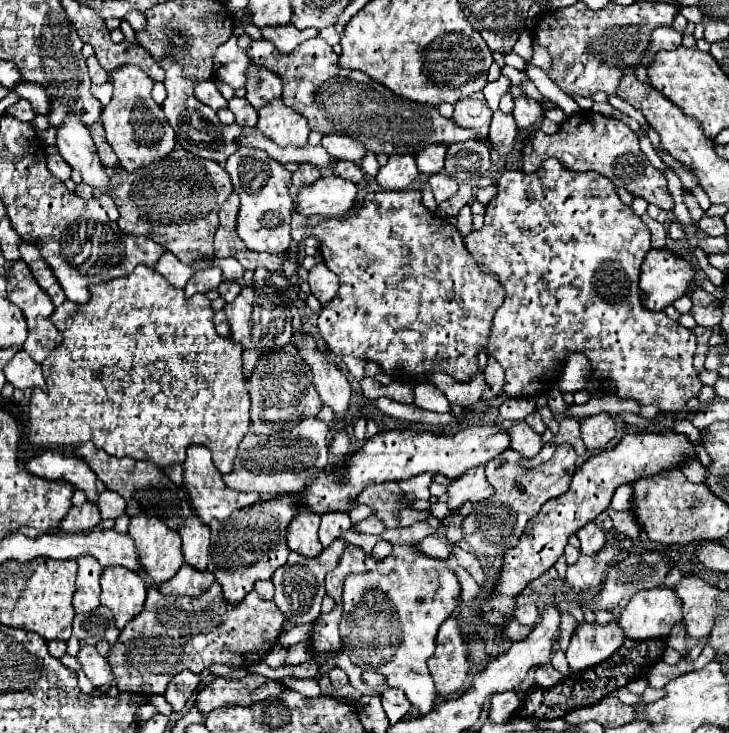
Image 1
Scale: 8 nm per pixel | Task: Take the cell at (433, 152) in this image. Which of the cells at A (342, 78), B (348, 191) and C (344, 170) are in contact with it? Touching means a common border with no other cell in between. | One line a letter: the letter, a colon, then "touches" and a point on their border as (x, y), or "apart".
A: touches (432, 144)
B: apart
C: apart

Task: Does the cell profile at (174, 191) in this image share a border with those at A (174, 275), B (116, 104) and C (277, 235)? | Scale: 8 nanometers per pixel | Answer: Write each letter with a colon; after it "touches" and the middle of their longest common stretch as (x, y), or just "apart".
A: touches (177, 257)
B: touches (150, 162)
C: touches (229, 177)

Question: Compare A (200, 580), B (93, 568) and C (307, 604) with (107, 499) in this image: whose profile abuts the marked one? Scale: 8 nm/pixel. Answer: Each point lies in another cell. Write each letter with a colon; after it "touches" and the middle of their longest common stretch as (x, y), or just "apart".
A: apart
B: apart
C: apart

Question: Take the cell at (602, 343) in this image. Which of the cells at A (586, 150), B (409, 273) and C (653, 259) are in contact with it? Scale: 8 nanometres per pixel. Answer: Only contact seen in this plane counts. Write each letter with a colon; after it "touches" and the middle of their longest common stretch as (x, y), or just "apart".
A: touches (571, 169)
B: touches (497, 280)
C: touches (639, 288)

